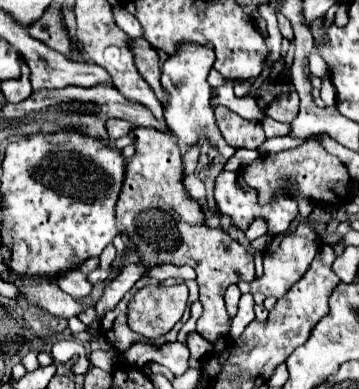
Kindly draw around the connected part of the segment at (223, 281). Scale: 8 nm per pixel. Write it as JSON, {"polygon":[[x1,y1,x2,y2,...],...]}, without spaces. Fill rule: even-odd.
{"polygon":[[136,126,128,136,134,140,136,152,126,162,124,184,116,202,116,220,146,266,190,264,196,270,200,302,204,306,196,332,214,344,224,332,230,330,232,324,225,307,224,293,230,284,240,282,240,278,244,282,254,280,254,260,248,250,232,240,226,232,204,226,200,204,190,200,184,192,180,148,170,134,156,128]]}

